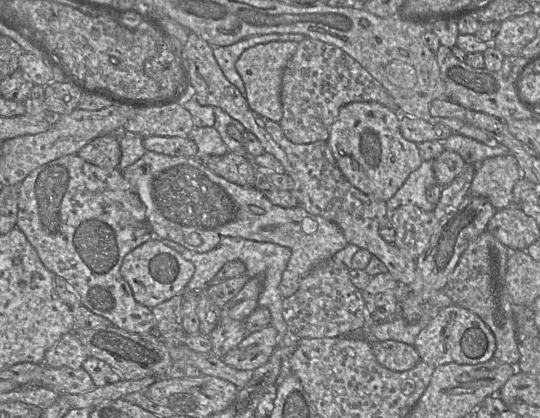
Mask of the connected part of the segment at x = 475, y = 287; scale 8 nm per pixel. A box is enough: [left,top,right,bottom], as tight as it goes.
[444,231,520,366]

